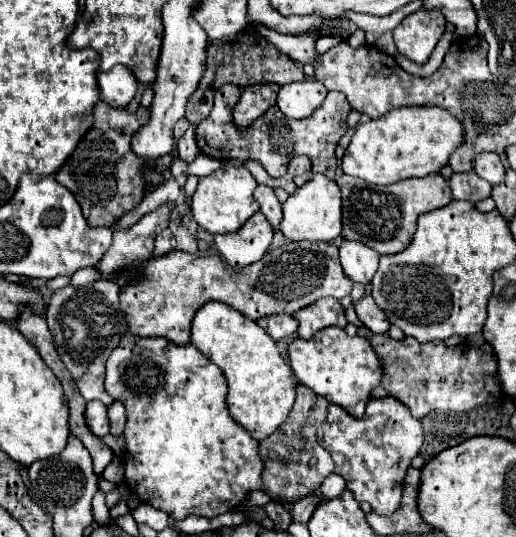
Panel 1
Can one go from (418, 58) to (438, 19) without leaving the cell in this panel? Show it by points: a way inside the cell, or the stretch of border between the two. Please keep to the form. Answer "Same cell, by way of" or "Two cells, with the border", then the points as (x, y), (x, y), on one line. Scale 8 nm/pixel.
Same cell, by way of (426, 47)

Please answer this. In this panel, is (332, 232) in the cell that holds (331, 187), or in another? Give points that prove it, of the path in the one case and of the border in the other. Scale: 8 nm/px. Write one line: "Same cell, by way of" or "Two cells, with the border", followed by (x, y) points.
Same cell, by way of (320, 216), (329, 232)

